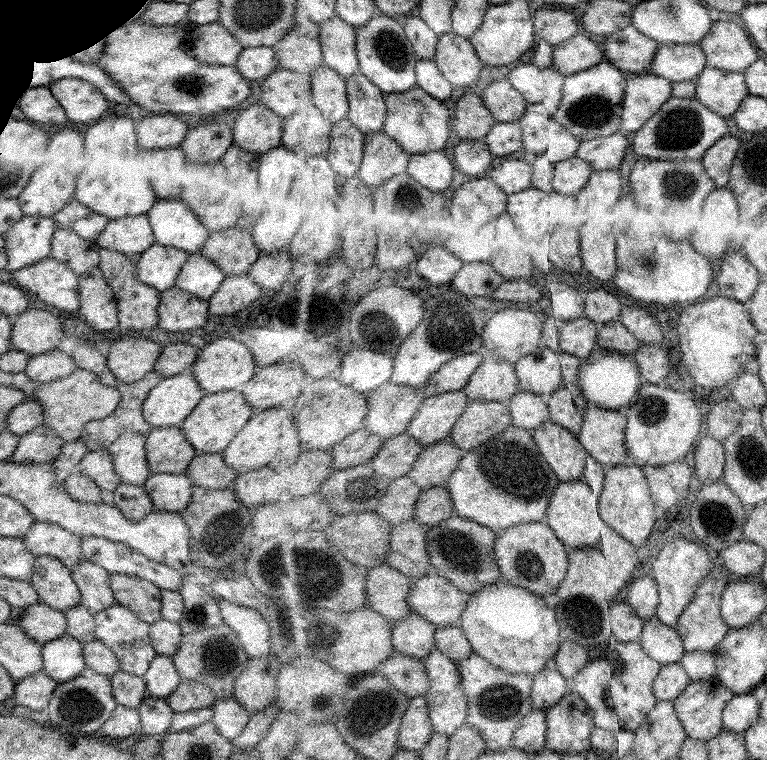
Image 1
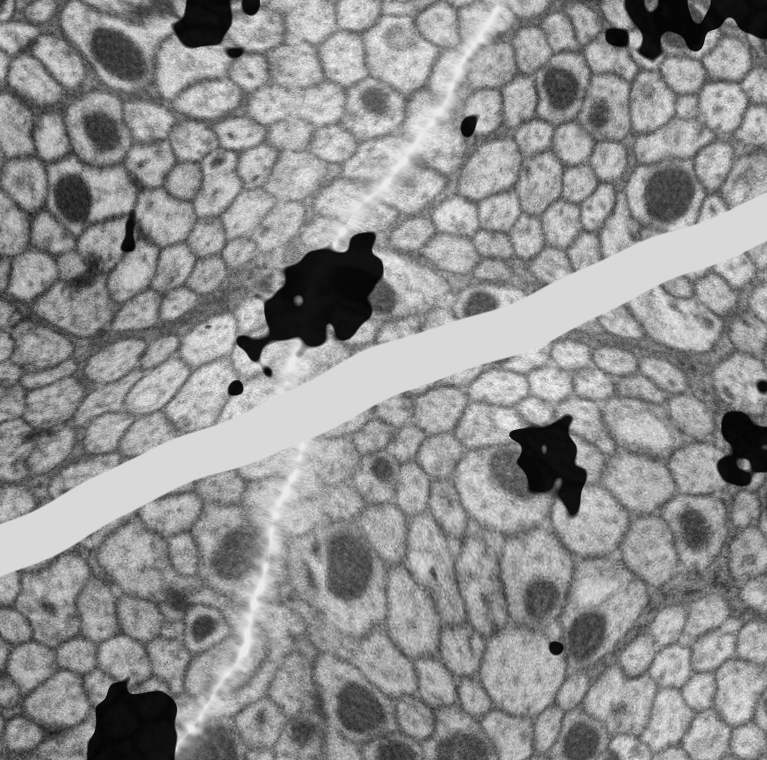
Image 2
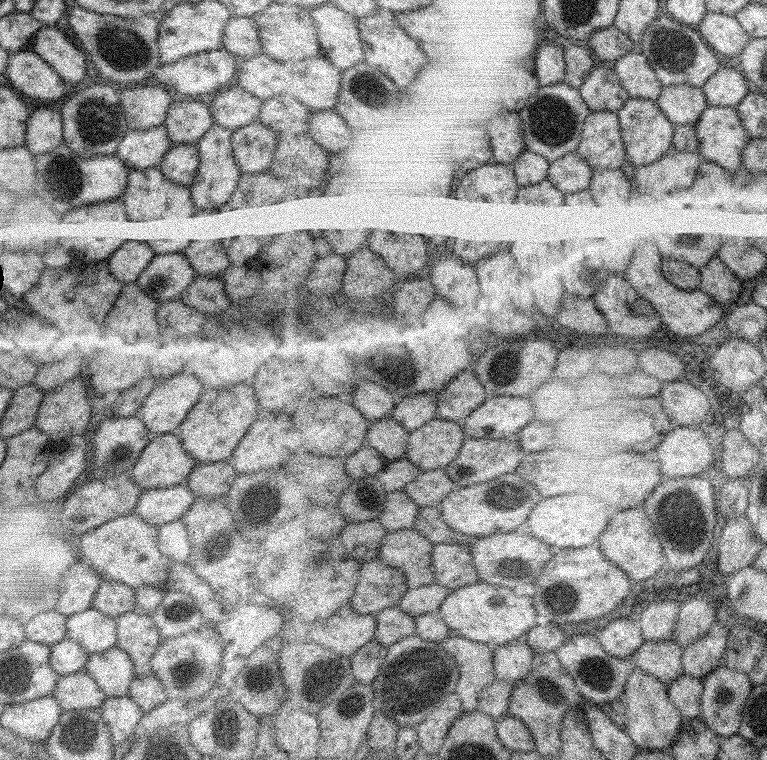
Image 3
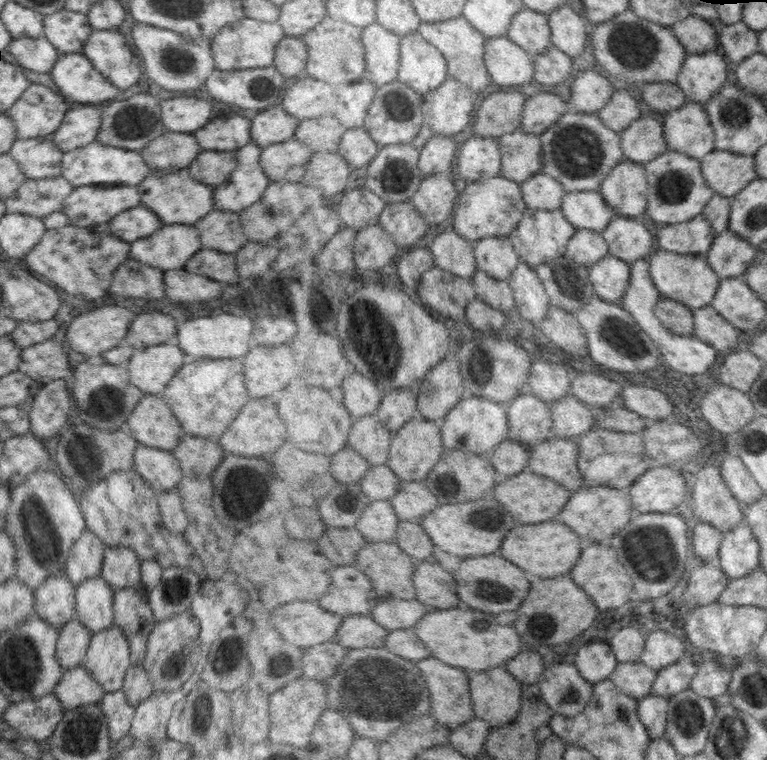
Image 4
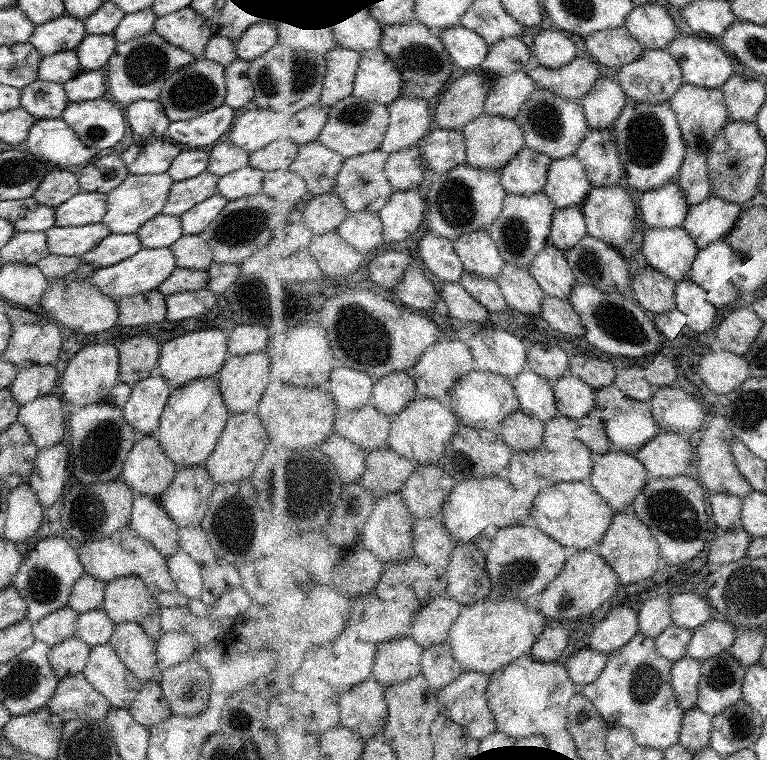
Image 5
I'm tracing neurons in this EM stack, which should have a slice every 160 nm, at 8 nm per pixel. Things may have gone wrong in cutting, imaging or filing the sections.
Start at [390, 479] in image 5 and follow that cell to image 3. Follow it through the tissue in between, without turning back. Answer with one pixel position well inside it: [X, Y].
[401, 472]

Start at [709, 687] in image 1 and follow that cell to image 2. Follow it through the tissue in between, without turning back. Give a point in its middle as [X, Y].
[709, 738]

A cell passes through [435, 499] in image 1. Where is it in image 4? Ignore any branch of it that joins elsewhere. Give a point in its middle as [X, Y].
[414, 540]

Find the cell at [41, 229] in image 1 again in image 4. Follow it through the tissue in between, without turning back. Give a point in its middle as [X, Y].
[16, 234]

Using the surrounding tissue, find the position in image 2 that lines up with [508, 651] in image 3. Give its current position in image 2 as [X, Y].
[541, 725]

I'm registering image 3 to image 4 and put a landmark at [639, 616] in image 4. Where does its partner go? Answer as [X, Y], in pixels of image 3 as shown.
[668, 593]

